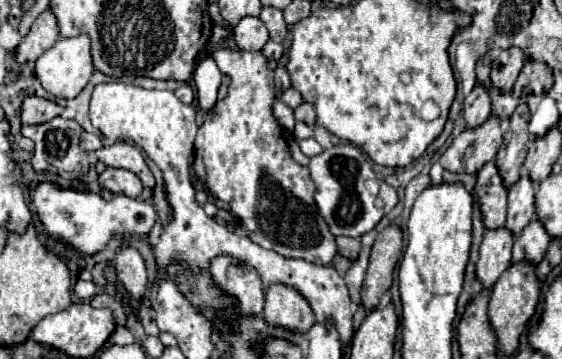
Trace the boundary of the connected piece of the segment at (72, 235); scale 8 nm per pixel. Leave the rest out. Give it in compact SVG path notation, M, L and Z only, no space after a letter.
M41 183L33 191L33 205L39 213L39 219L45 227L45 233L53 239L67 241L83 255L93 255L101 251L113 233L123 233L131 237L139 237L151 231L156 223L157 215L151 203L137 201L125 195L115 195L115 199L105 201L97 193L79 193L71 189L61 189L53 183Z

